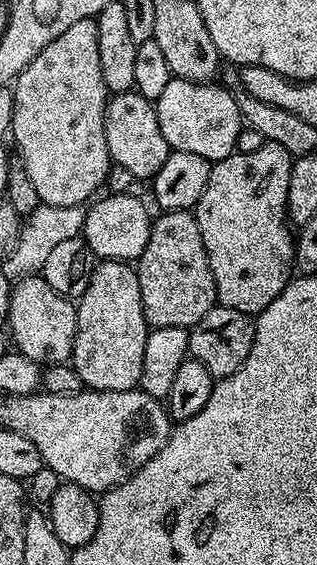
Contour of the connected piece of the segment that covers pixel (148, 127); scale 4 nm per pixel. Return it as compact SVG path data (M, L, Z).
M135 89L109 98L104 128L108 156L112 158L115 166L130 169L134 177L150 181L158 173L158 169L166 165L170 148L166 137L162 137L162 125L158 125L156 104L153 100L139 95Z

